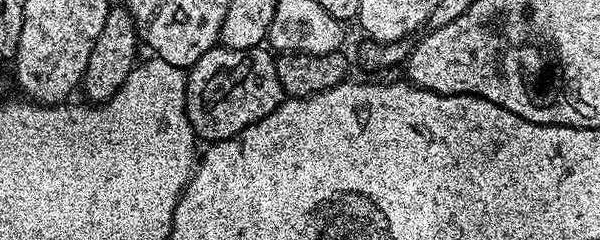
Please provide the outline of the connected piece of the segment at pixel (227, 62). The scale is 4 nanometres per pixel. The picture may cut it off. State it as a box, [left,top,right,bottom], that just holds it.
[185,45,283,140]

